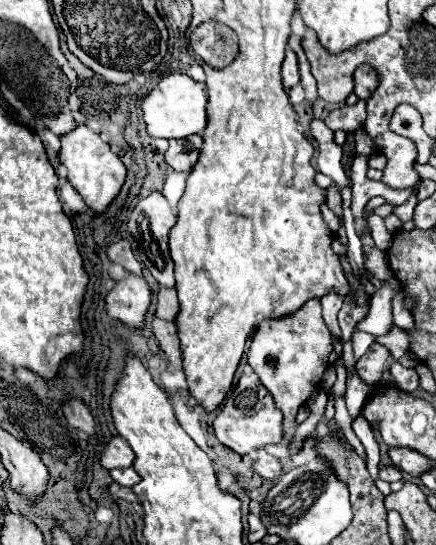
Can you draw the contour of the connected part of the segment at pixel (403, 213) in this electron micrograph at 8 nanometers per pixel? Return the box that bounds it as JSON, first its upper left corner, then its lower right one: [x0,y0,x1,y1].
[394,184,420,222]

